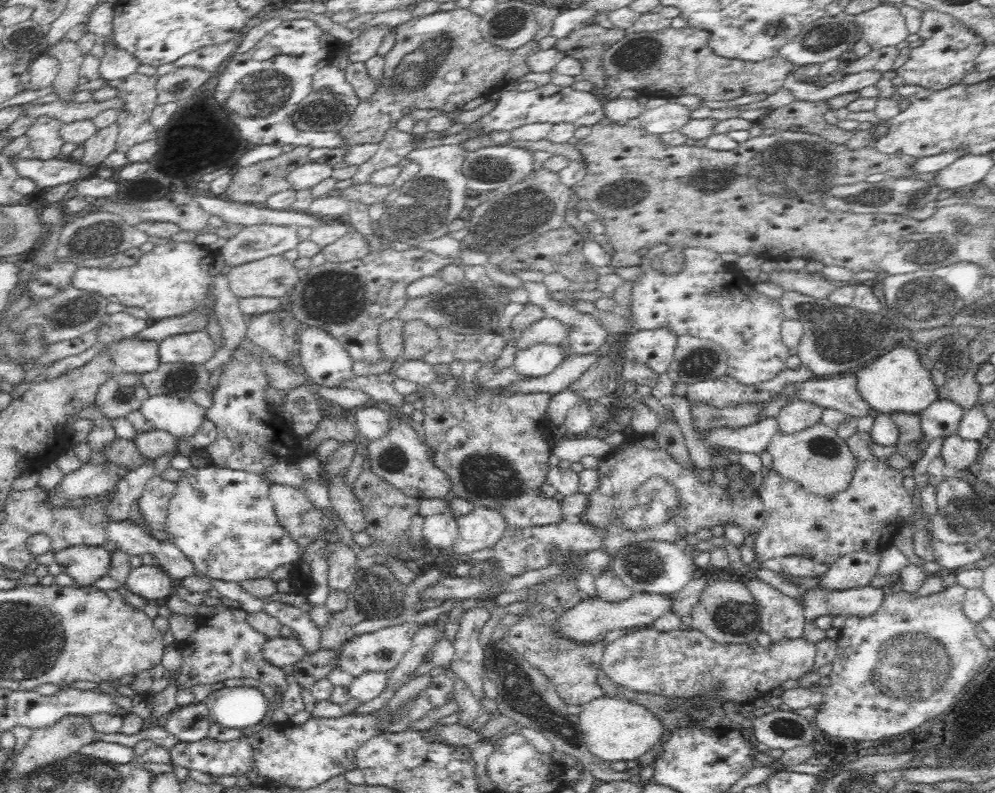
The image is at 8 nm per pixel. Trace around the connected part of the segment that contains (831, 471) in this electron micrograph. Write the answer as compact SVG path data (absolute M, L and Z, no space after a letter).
M821 422L792 434L779 430L772 437L767 451L772 455L773 469L780 477L794 481L803 490L818 497L834 497L846 492L857 467L857 458L847 441Z

